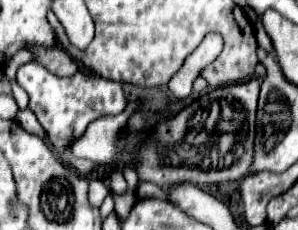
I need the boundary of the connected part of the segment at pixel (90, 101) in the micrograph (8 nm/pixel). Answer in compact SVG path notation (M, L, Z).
M28 62L20 66L16 80L28 92L28 98L30 98L28 108L36 114L38 122L46 130L46 138L52 150L56 150L60 162L70 166L70 170L76 170L76 174L80 174L82 178L90 176L90 172L94 172L98 166L90 160L72 156L72 144L84 134L90 122L102 116L120 114L126 108L126 96L124 96L122 84L102 76L86 74L82 70L78 70L74 76L60 78L36 62Z

